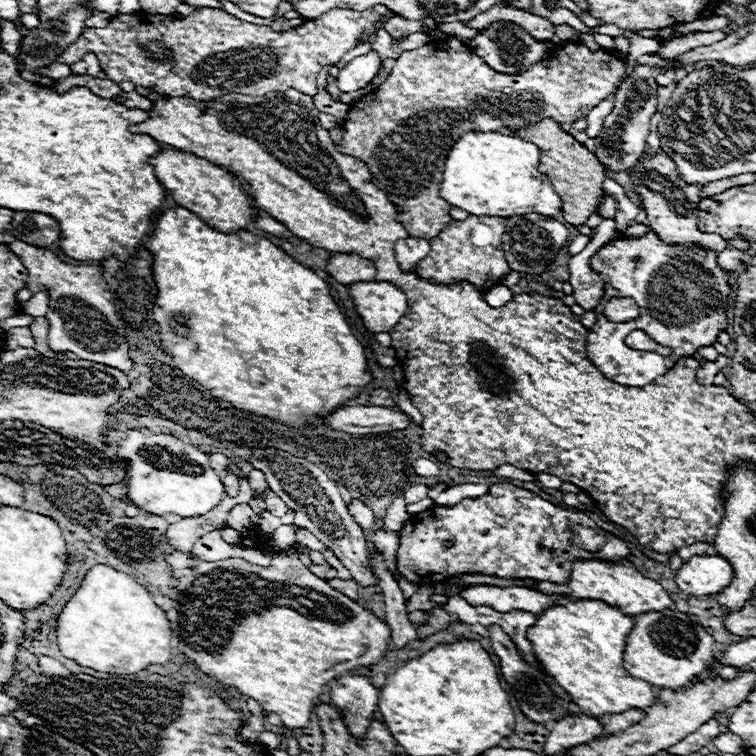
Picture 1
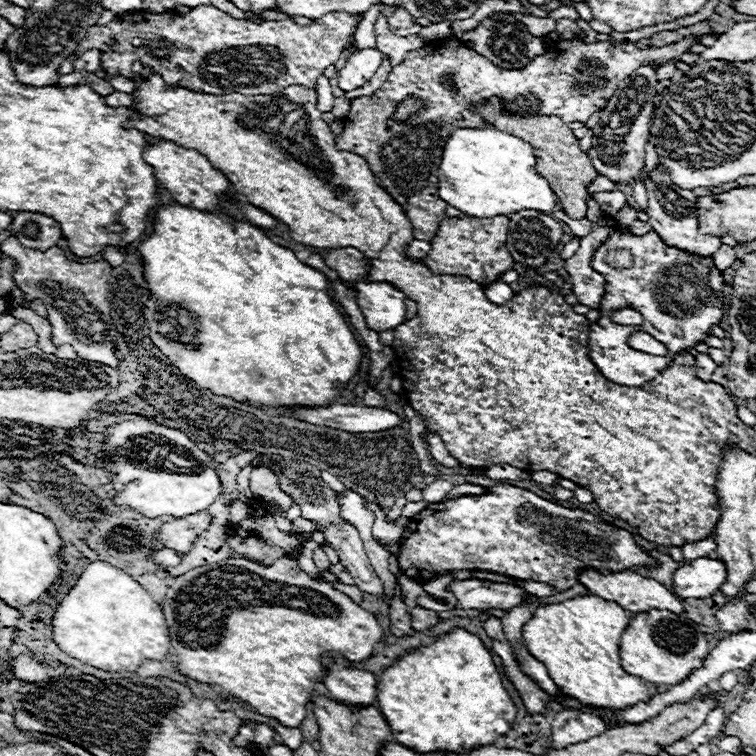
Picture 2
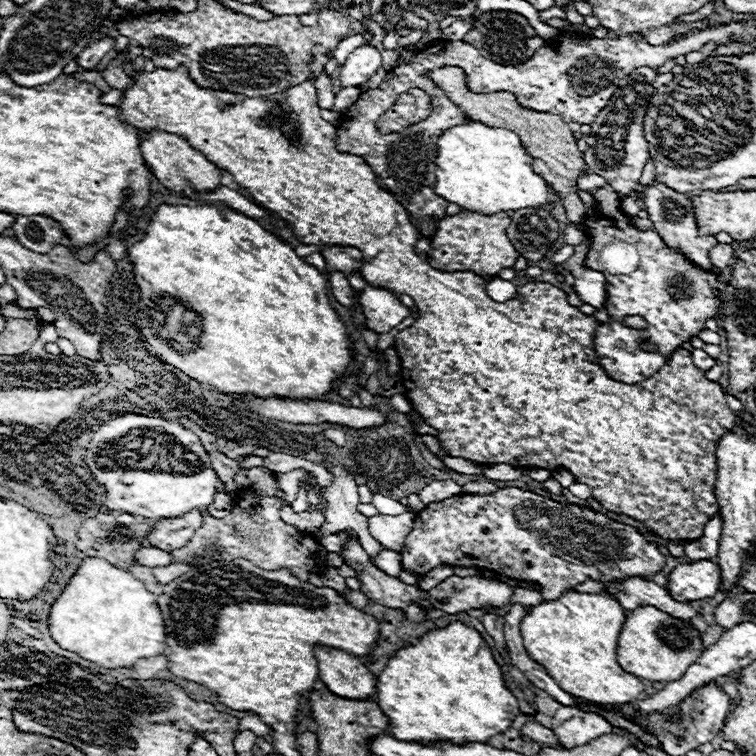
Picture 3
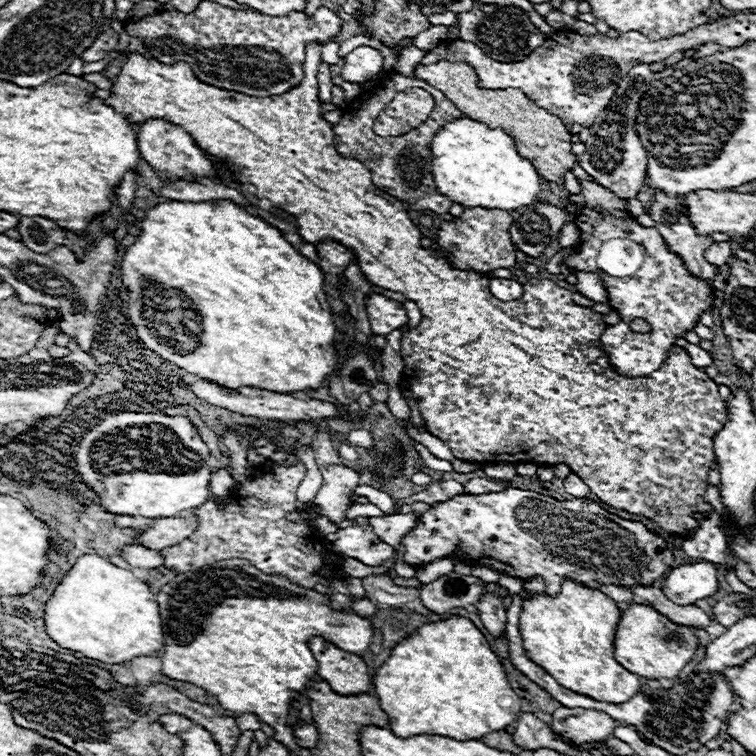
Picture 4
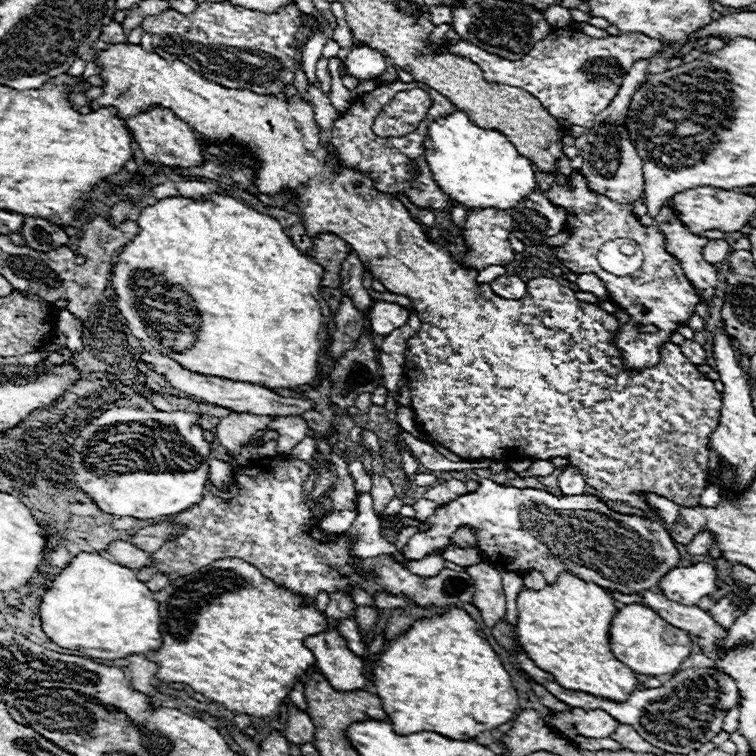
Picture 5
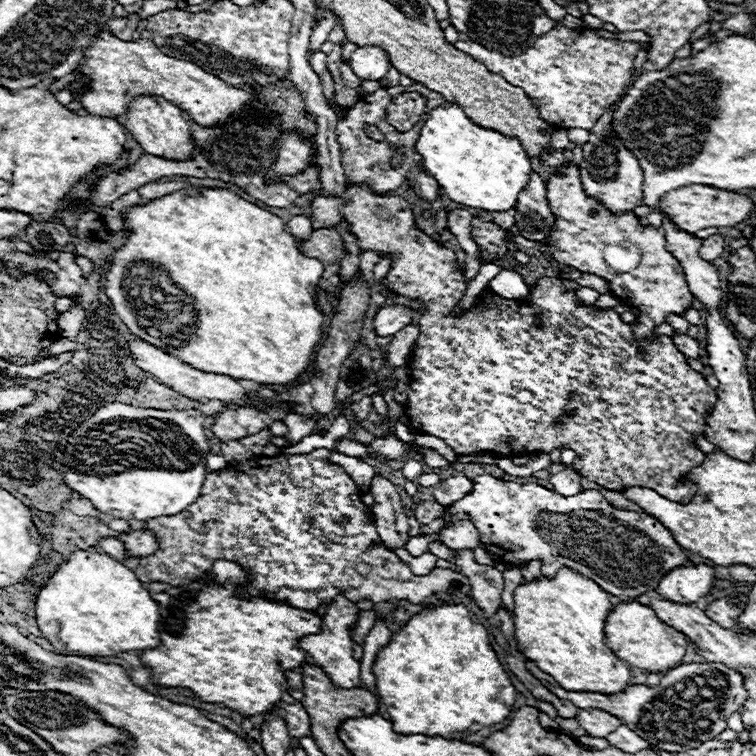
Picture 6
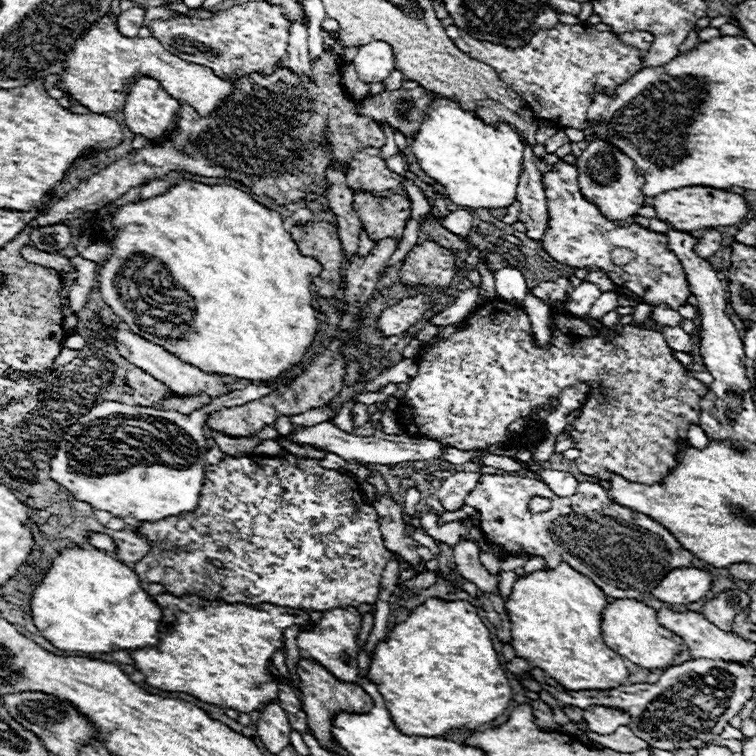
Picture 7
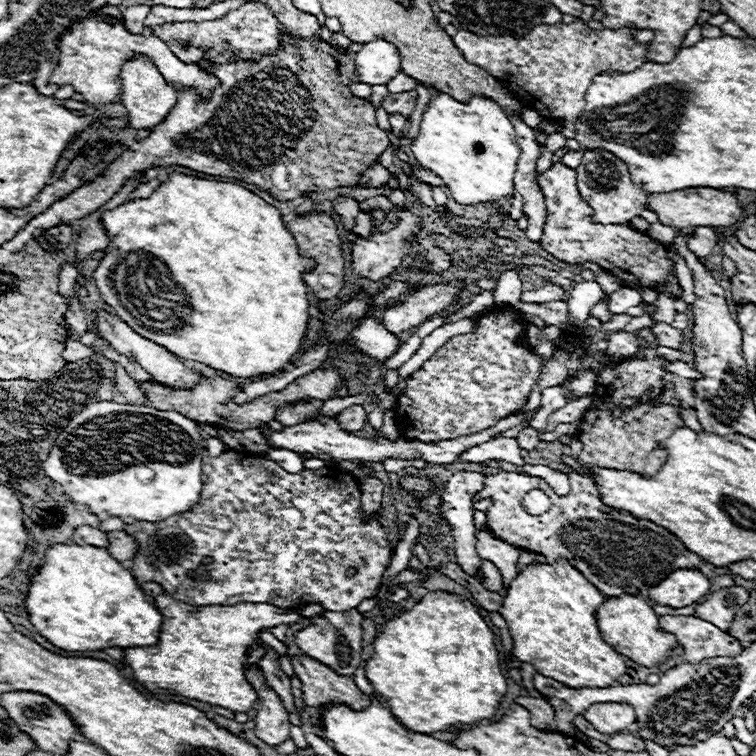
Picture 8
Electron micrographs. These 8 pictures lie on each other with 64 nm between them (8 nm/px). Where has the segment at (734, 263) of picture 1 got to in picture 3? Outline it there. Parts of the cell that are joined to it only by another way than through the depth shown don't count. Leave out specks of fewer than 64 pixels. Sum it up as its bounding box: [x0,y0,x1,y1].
[708,244,734,268]

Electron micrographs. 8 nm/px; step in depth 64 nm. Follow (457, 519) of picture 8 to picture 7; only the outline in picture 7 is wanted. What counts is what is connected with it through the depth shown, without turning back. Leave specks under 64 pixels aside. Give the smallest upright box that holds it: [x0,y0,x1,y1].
[438,472,498,592]

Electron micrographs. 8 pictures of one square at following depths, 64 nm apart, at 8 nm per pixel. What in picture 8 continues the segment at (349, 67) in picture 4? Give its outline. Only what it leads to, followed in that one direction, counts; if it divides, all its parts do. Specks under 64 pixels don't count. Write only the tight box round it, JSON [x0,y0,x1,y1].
[356,42,400,84]

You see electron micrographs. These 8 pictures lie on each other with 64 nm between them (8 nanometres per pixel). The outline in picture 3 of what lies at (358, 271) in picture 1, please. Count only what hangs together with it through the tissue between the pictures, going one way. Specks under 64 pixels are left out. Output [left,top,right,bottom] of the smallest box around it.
[322,246,362,276]

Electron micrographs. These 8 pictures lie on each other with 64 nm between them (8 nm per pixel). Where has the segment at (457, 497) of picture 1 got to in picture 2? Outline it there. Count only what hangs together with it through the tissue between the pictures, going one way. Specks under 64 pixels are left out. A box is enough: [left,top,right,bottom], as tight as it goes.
[448,484,484,498]

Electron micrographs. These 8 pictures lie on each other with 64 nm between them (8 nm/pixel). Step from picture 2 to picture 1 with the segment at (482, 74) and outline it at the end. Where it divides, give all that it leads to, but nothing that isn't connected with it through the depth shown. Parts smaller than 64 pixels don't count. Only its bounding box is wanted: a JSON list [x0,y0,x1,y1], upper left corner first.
[336,40,628,240]

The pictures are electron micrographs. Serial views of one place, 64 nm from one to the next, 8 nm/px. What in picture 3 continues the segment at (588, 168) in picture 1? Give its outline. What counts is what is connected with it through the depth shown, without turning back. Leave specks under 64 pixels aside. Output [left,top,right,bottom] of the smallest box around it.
[428,66,586,222]

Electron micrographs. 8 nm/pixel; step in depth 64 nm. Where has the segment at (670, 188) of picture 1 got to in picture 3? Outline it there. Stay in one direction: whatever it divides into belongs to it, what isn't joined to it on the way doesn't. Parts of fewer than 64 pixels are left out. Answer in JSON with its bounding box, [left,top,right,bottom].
[644,184,718,270]

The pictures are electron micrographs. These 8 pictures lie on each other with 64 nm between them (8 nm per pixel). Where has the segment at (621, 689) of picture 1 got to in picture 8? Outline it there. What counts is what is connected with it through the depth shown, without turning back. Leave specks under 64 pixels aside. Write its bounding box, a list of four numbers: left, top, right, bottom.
[500,558,626,688]

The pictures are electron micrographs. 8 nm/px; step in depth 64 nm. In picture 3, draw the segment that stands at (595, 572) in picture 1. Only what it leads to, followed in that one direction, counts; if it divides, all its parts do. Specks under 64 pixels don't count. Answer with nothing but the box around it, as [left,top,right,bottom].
[608,578,698,620]

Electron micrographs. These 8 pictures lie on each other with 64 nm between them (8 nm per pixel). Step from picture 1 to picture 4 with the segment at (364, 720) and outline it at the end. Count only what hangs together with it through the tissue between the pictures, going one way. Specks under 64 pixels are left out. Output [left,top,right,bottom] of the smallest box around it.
[308,638,370,694]

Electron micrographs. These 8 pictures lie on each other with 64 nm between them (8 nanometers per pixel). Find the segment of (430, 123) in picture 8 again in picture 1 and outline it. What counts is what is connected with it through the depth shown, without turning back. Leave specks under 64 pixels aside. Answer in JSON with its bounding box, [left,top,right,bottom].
[440,132,562,216]

